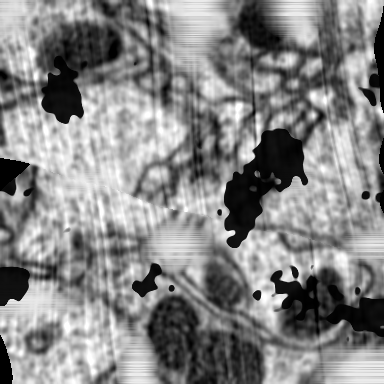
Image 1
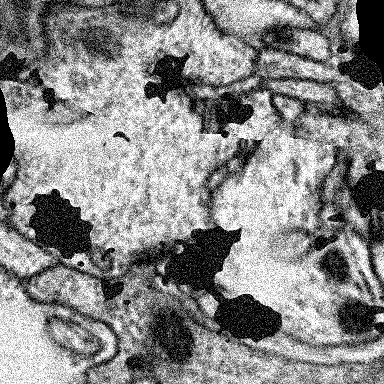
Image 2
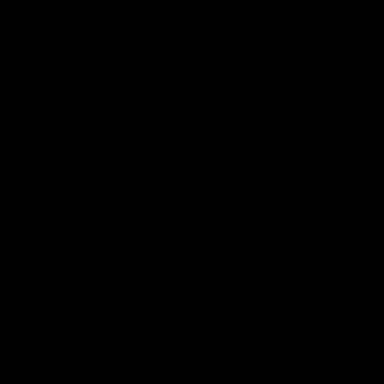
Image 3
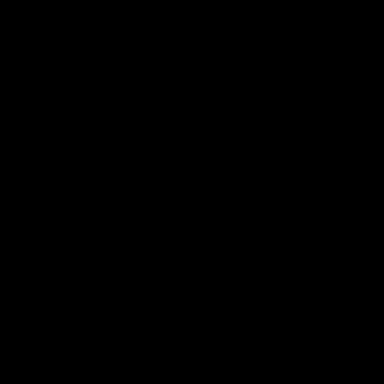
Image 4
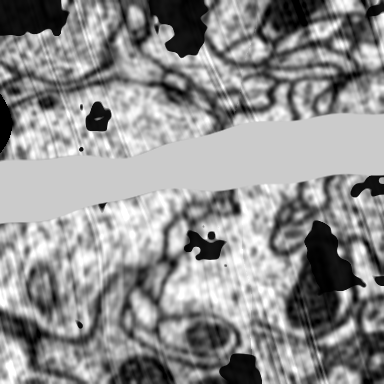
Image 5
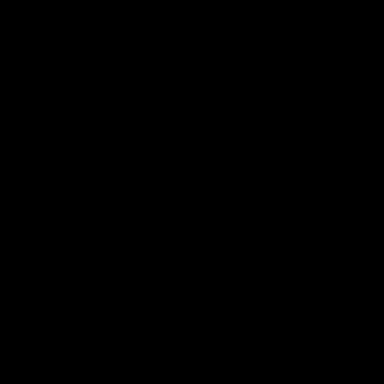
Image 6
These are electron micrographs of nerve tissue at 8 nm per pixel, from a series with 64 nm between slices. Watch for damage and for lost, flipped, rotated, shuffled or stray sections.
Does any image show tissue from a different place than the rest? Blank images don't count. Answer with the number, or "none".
none

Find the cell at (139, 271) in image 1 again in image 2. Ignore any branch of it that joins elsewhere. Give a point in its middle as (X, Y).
(201, 375)

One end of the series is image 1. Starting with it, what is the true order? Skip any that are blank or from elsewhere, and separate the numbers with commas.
1, 5, 2

